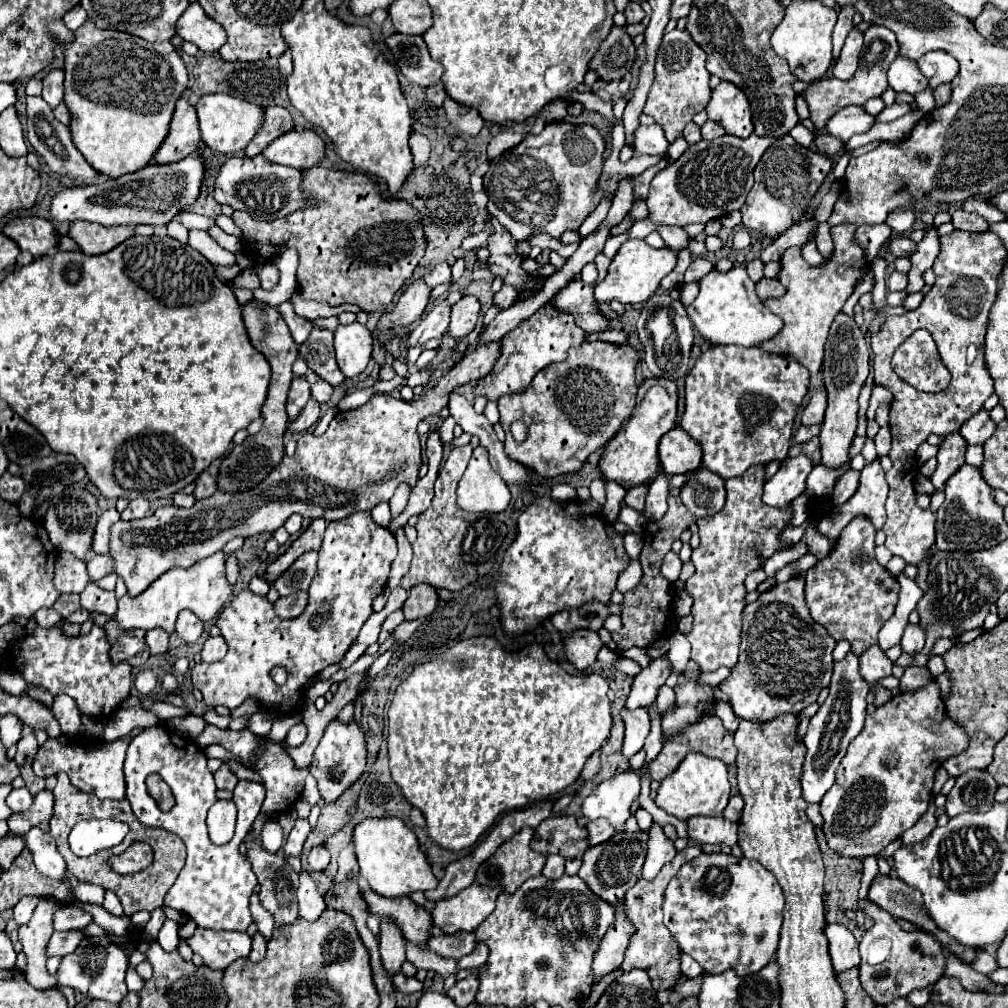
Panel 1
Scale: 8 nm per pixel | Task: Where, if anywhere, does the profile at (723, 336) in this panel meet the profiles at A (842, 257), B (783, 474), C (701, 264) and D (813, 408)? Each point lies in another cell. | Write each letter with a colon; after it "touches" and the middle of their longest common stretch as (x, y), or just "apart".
A: touches (776, 316)
B: apart
C: touches (705, 274)
D: apart

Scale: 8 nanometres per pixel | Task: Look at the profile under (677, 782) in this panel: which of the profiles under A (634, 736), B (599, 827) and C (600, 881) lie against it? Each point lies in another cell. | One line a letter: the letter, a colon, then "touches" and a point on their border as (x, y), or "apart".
A: apart
B: apart
C: apart

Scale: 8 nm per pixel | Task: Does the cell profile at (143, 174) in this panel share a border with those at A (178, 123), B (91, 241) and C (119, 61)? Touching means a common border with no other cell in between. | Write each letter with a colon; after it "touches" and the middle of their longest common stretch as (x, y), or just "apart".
A: touches (173, 162)
B: touches (101, 224)
C: touches (129, 172)

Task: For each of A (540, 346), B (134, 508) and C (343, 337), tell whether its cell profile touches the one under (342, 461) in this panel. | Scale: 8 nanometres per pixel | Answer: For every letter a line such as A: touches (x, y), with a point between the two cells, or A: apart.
A: touches (492, 365)
B: touches (137, 518)
C: apart

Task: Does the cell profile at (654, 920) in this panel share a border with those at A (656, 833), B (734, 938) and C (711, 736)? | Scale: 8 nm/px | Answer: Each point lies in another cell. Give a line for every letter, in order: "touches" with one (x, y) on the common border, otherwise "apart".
A: touches (659, 870)
B: touches (663, 900)
C: apart

